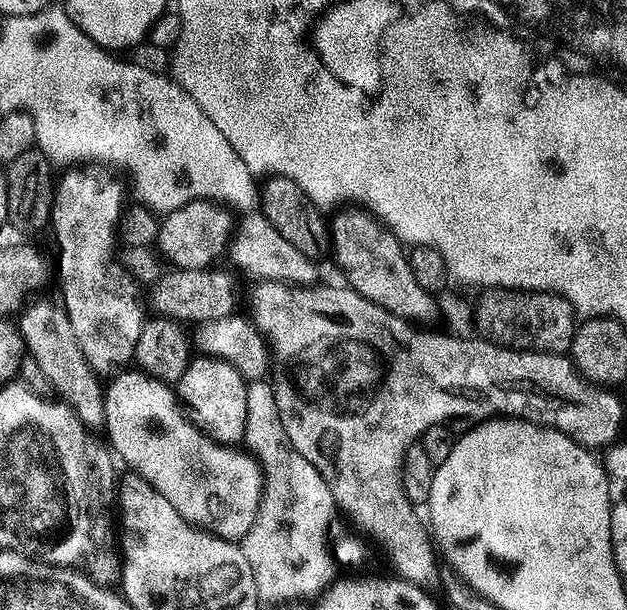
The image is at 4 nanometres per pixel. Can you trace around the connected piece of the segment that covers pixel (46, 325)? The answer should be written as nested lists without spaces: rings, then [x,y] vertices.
[[[36,301],[28,304],[19,314],[19,328],[25,341],[26,354],[37,364],[39,371],[43,371],[47,379],[51,379],[54,394],[73,410],[73,414],[85,424],[86,429],[104,430],[103,381],[91,371],[87,359],[83,359],[83,351],[79,351],[79,343],[75,339],[75,331],[71,331],[69,314],[60,304],[52,305],[49,301]]]

